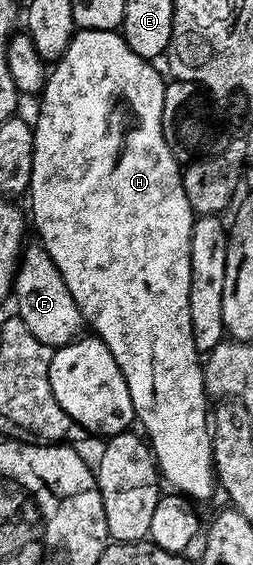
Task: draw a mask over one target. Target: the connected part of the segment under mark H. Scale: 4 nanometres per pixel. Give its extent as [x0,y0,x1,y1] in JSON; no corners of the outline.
[28,29,216,500]

